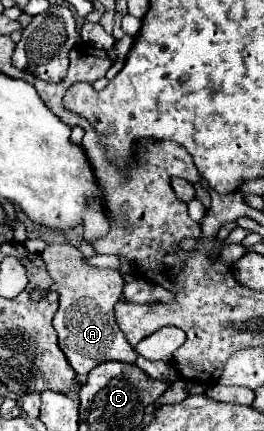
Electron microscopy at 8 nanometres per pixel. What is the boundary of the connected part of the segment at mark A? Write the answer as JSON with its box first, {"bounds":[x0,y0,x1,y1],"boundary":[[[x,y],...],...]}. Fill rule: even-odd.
{"bounds":[42,244,136,374],"boundary":[[[50,244],[42,252],[42,260],[46,264],[48,274],[54,284],[52,290],[60,294],[60,308],[52,320],[60,350],[64,352],[68,364],[76,374],[88,374],[94,366],[106,360],[120,362],[136,362],[134,348],[126,342],[124,334],[116,326],[114,320],[114,304],[122,296],[122,274],[118,270],[102,270],[88,266],[82,260],[82,252],[70,244]]]}

